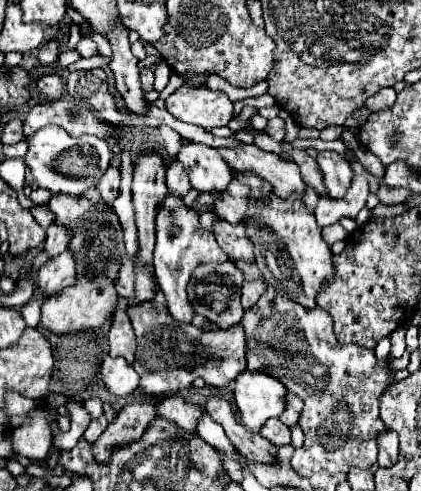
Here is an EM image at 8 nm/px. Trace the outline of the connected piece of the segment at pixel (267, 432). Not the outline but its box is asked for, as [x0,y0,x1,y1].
[260,418,290,446]

